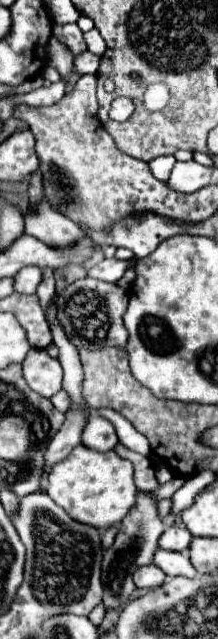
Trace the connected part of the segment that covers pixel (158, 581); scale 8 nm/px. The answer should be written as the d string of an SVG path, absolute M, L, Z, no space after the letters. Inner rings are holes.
M145 565L141 569L137 569L137 573L133 575L133 581L137 581L139 589L151 589L151 587L159 587L165 581L165 573L161 573L161 569L157 565Z

